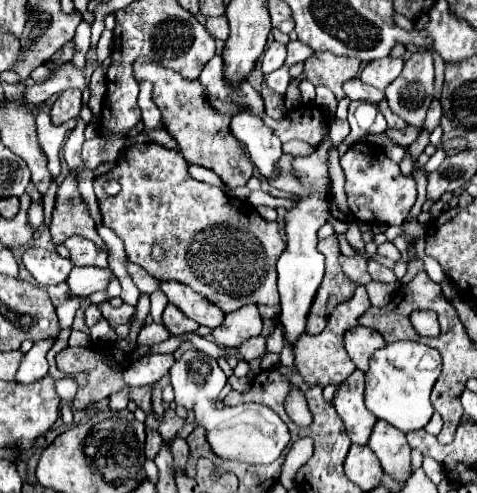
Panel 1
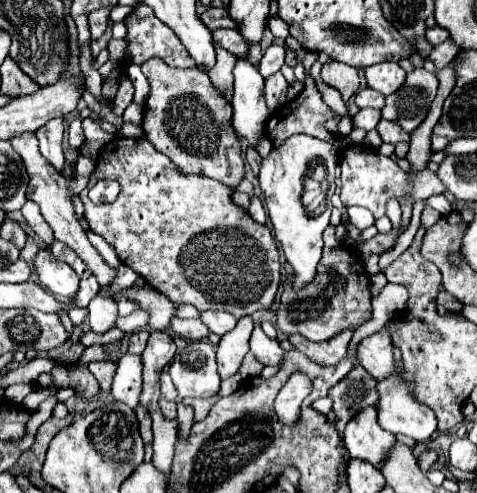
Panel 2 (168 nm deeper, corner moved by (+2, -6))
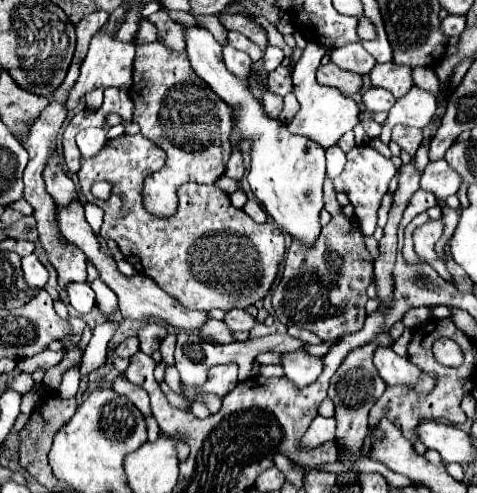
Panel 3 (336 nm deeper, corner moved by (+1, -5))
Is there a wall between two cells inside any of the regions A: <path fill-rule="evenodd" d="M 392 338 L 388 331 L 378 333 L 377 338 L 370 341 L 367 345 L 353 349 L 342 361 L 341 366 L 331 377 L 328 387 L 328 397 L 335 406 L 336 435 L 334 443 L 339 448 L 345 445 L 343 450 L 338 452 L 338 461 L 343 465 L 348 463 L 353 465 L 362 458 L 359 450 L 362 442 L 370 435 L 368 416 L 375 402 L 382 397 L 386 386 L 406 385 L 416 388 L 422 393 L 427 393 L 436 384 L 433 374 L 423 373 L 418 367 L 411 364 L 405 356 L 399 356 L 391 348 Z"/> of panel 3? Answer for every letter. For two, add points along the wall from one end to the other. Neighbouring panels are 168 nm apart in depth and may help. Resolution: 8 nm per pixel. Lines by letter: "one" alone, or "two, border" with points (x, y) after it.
A: two, border (390, 346), (380, 345), (373, 352), (371, 359), (378, 375), (386, 385)

